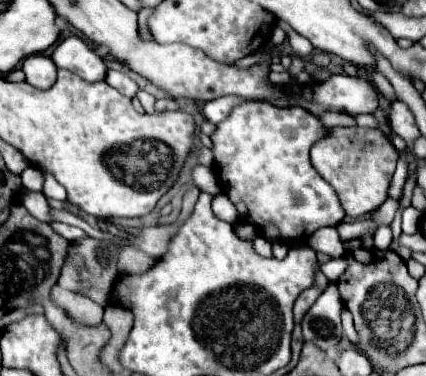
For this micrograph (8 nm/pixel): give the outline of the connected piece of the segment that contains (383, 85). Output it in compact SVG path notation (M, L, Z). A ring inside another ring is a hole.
M370 71L370 81L376 85L376 89L378 89L380 93L384 93L386 97L394 97L394 89L392 89L392 85L388 83L388 79L386 79L384 75Z

